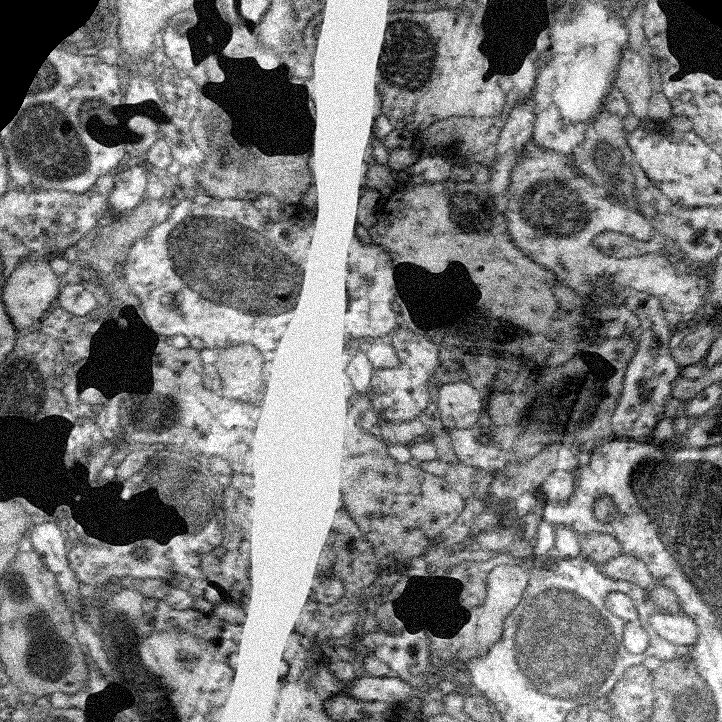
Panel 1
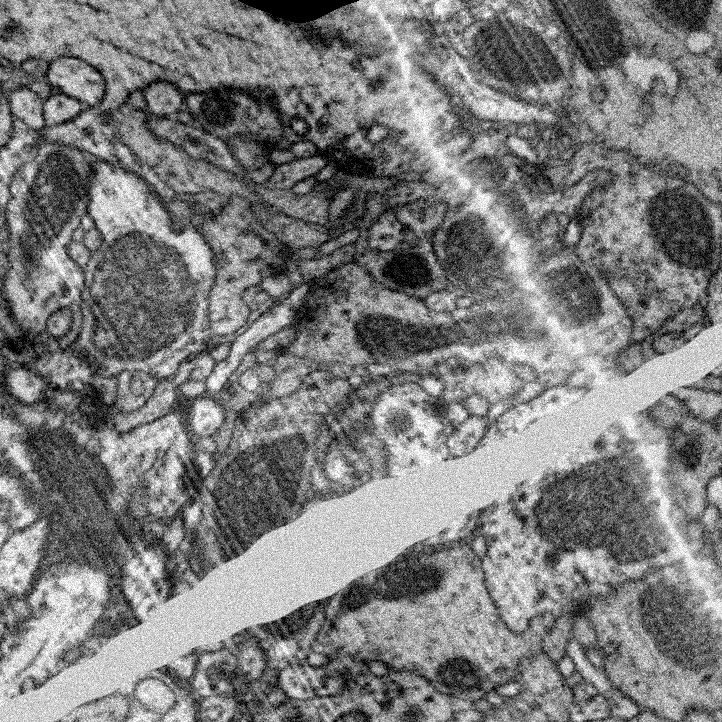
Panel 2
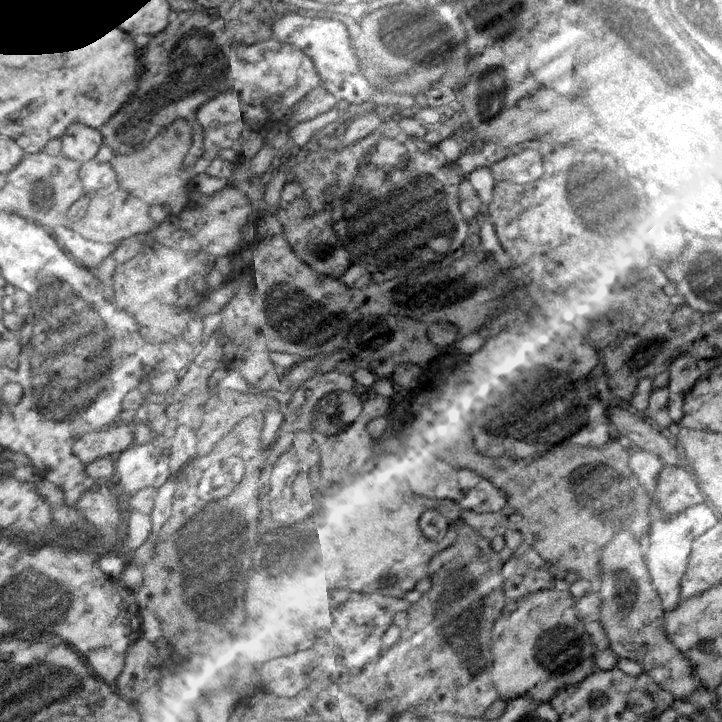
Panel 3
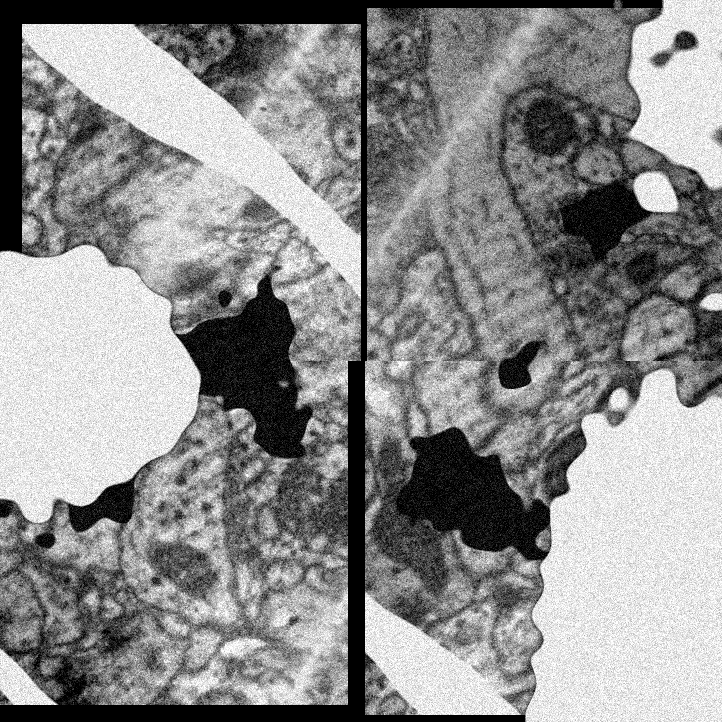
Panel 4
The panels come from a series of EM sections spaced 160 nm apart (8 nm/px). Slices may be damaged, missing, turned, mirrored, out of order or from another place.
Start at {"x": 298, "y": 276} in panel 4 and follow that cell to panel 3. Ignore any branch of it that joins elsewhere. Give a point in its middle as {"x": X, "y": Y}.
{"x": 264, "y": 708}

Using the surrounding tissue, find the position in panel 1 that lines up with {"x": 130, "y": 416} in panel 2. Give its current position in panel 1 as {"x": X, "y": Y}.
{"x": 626, "y": 550}

